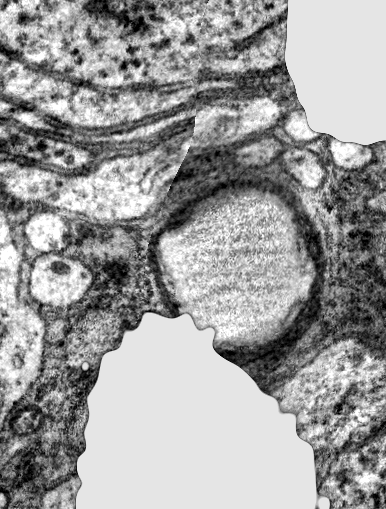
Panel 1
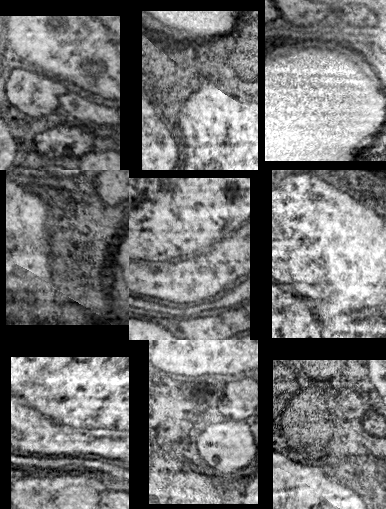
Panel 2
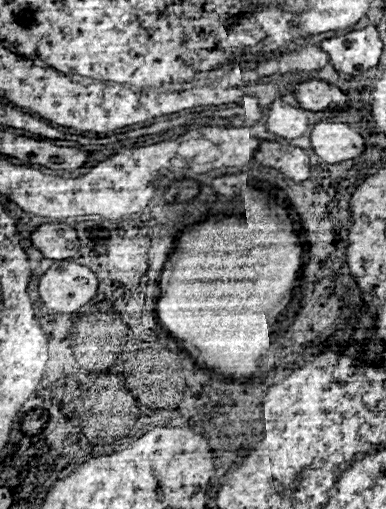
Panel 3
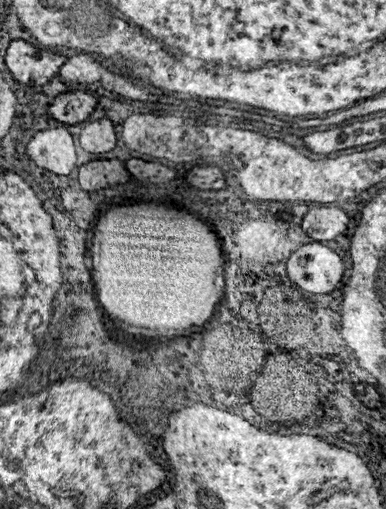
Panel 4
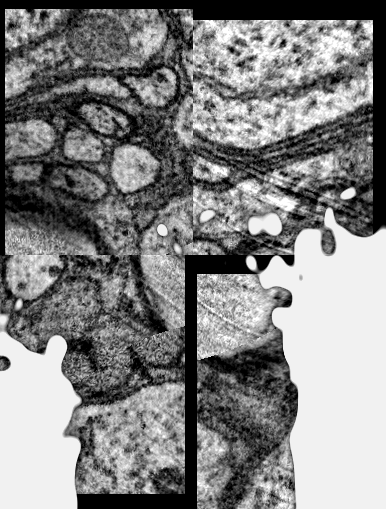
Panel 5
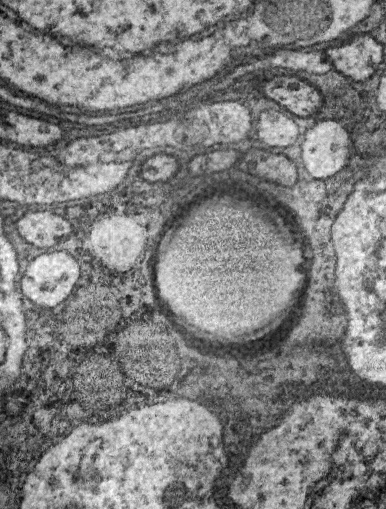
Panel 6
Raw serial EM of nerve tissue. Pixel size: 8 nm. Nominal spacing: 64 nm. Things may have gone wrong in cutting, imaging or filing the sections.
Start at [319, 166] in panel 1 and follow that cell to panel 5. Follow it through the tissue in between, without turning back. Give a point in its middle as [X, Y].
[81, 183]

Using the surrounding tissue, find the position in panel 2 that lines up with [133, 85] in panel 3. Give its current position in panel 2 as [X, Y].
[146, 260]

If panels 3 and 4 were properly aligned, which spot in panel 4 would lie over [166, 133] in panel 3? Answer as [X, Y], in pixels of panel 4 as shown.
[216, 118]

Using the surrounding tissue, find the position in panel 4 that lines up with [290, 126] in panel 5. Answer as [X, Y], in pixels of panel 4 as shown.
[255, 94]

